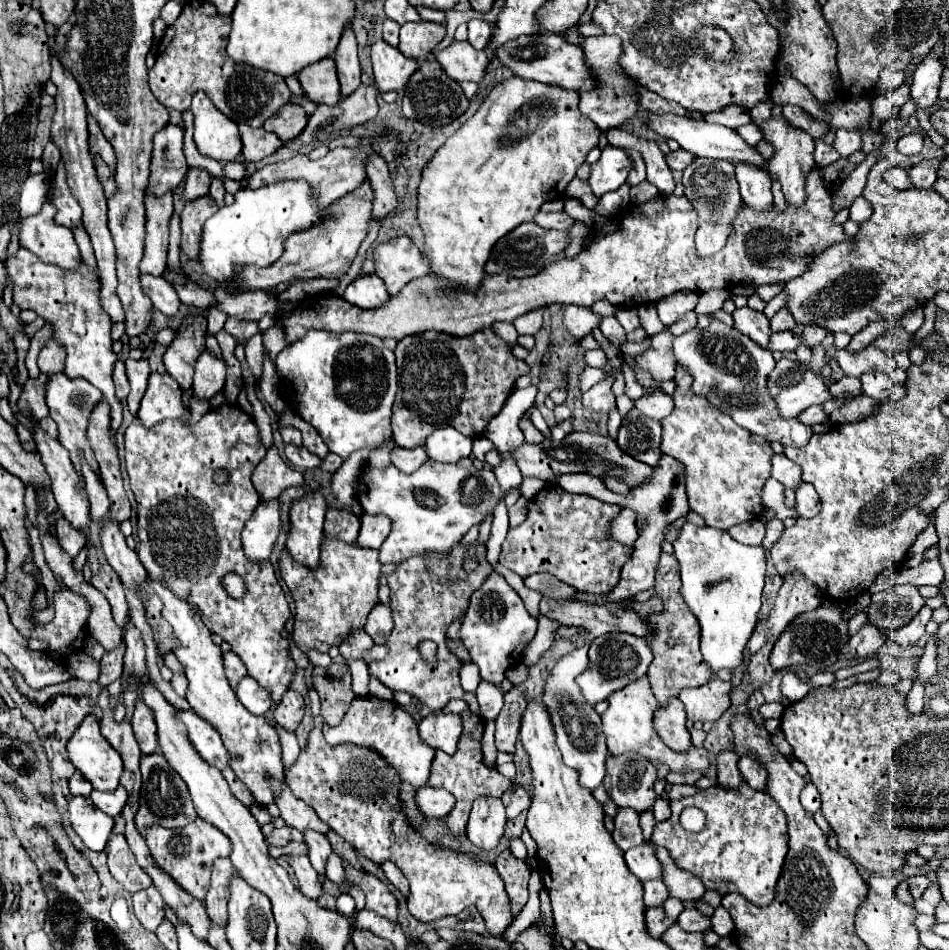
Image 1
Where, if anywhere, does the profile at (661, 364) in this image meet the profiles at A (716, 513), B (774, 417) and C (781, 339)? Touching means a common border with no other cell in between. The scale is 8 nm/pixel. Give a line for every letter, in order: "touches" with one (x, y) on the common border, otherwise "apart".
A: touches (674, 371)
B: touches (673, 350)
C: apart

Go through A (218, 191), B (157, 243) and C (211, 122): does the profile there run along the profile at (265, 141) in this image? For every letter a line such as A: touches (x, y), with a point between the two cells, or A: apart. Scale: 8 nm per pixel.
A: apart
B: apart
C: touches (240, 139)

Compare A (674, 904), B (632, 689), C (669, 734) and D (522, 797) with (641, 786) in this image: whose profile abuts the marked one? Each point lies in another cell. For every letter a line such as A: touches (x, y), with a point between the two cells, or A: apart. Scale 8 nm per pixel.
A: apart
B: touches (635, 752)
C: apart
D: apart

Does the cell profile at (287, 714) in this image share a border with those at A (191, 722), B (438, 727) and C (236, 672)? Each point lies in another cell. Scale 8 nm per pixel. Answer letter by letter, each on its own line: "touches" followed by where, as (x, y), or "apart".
A: apart
B: apart
C: apart

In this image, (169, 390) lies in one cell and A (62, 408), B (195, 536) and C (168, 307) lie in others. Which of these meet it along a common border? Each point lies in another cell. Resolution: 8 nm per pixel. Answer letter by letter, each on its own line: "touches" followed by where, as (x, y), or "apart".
A: apart
B: touches (154, 424)
C: apart

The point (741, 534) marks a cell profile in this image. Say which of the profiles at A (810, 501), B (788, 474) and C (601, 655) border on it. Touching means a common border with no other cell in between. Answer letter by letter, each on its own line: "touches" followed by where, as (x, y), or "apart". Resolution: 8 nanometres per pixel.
A: apart
B: apart
C: apart

